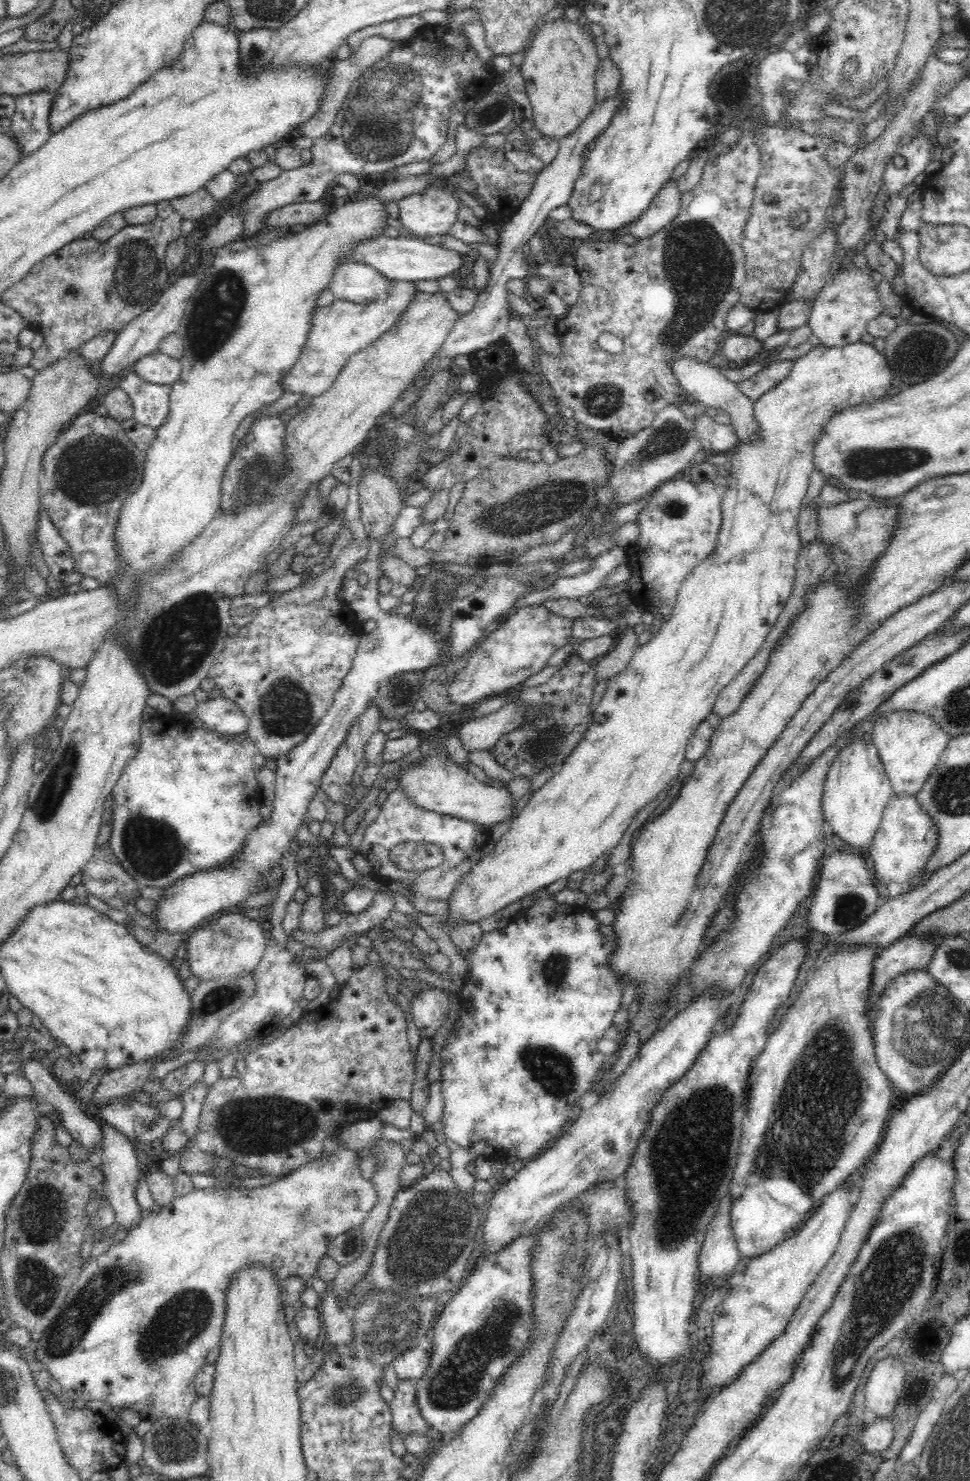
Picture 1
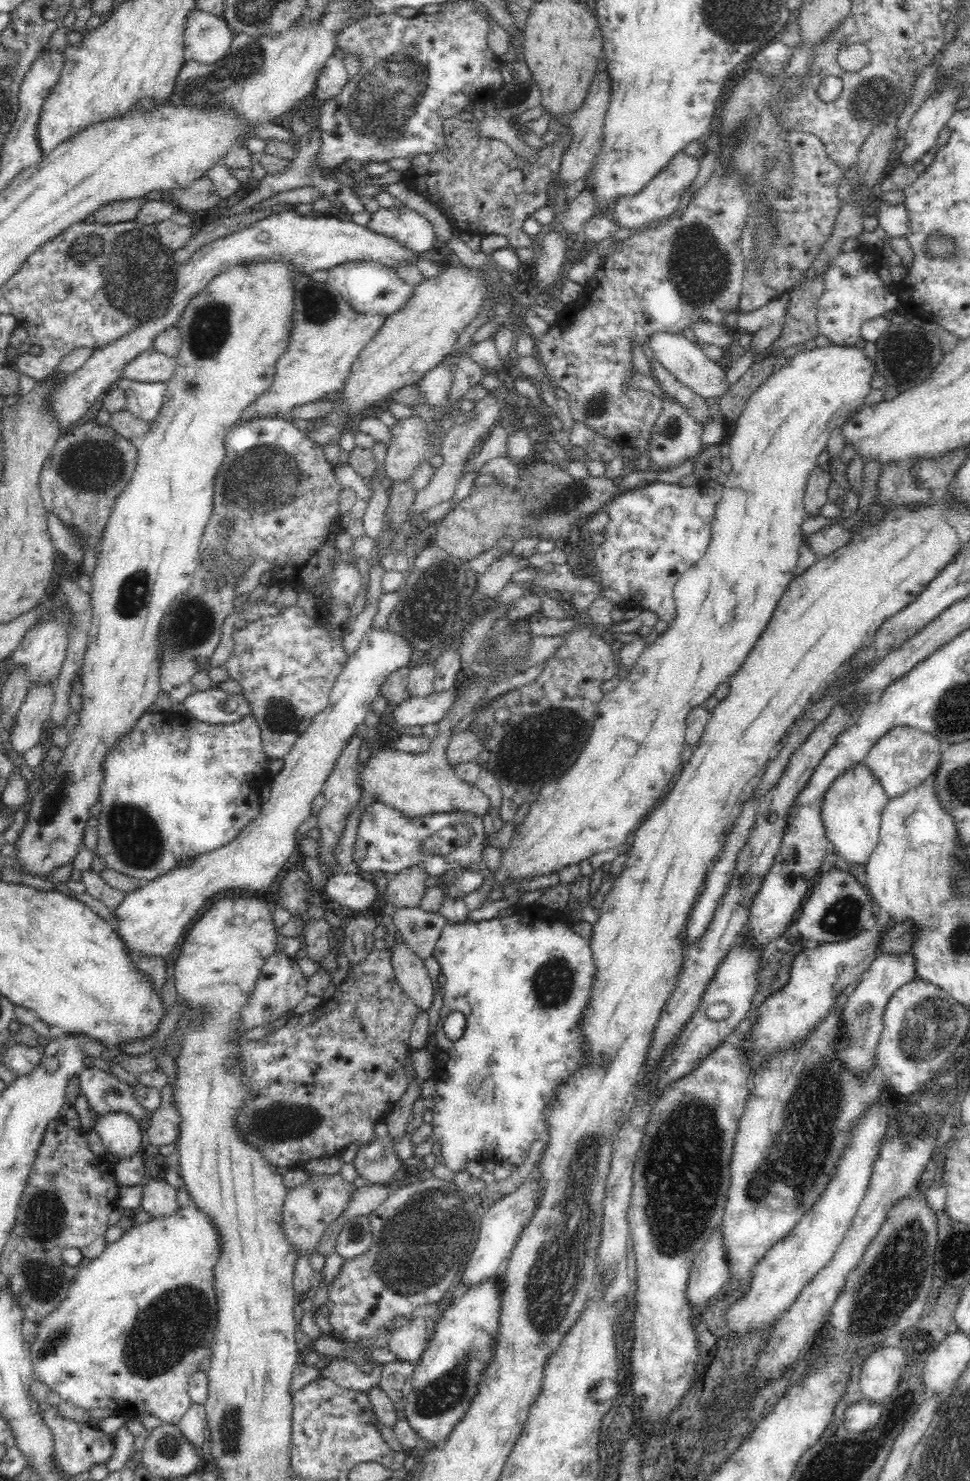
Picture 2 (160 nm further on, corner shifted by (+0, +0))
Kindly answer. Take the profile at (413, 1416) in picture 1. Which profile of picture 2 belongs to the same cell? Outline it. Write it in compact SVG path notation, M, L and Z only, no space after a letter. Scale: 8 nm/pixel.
M399 1359L382 1366L378 1386L391 1399L400 1417L403 1414L408 1394L412 1392L414 1369L413 1363Z

